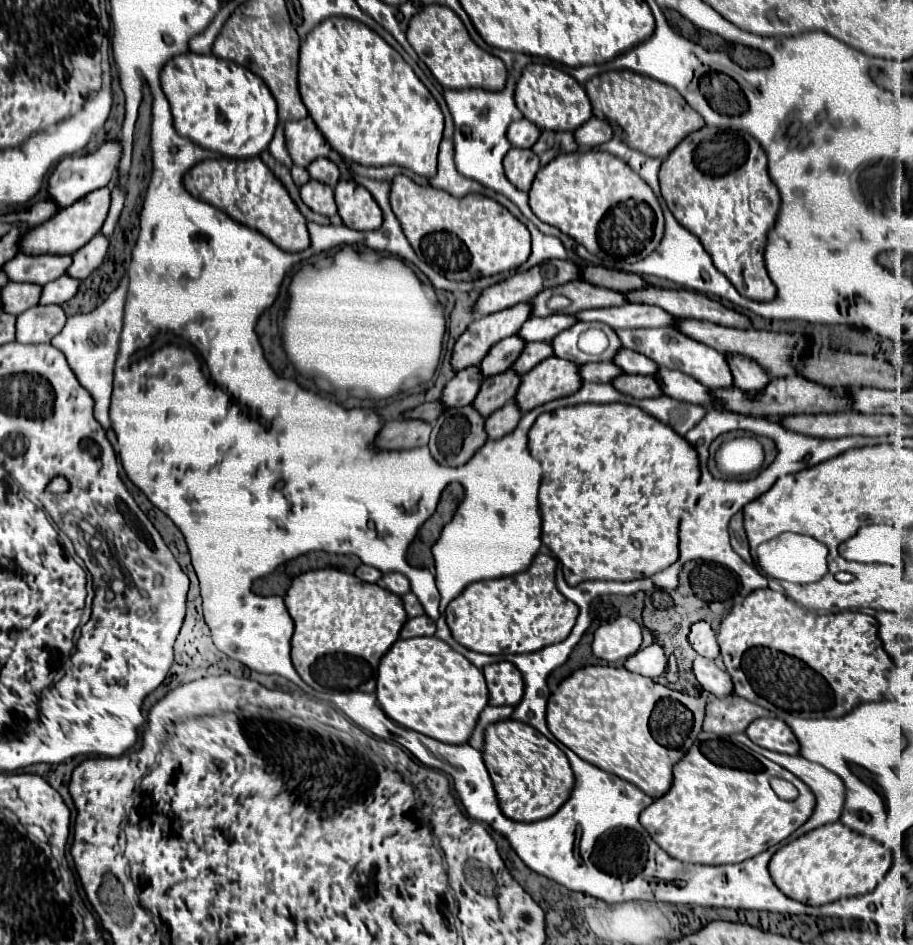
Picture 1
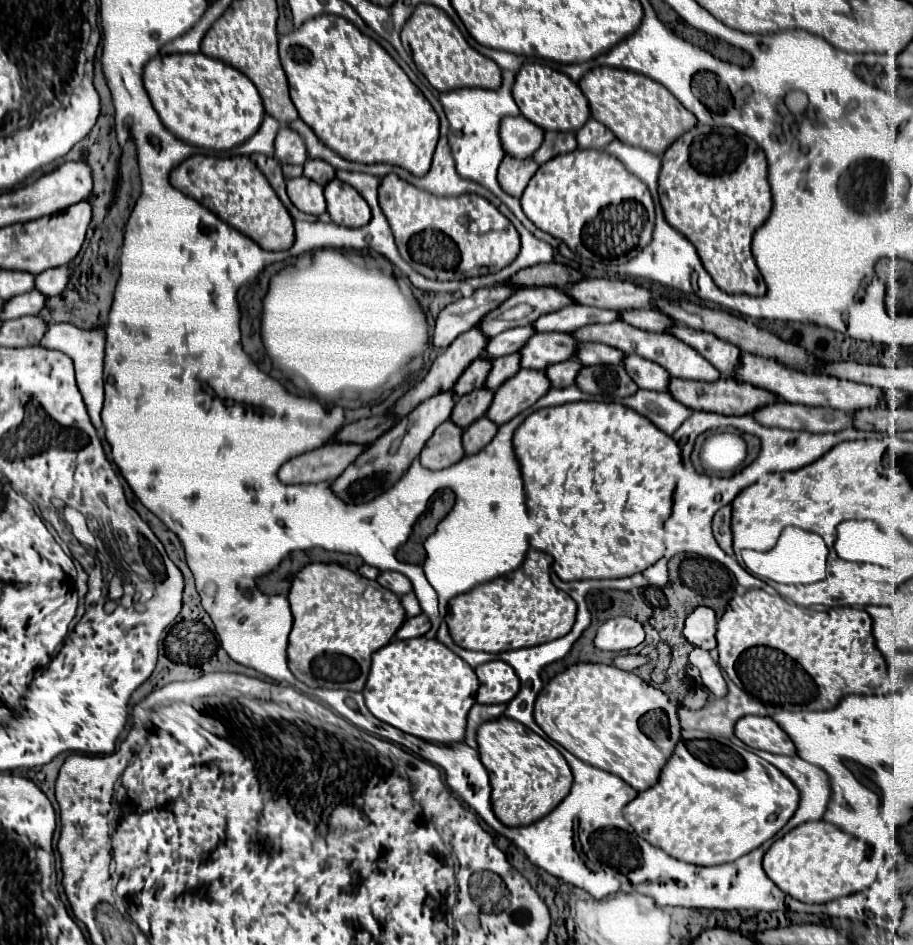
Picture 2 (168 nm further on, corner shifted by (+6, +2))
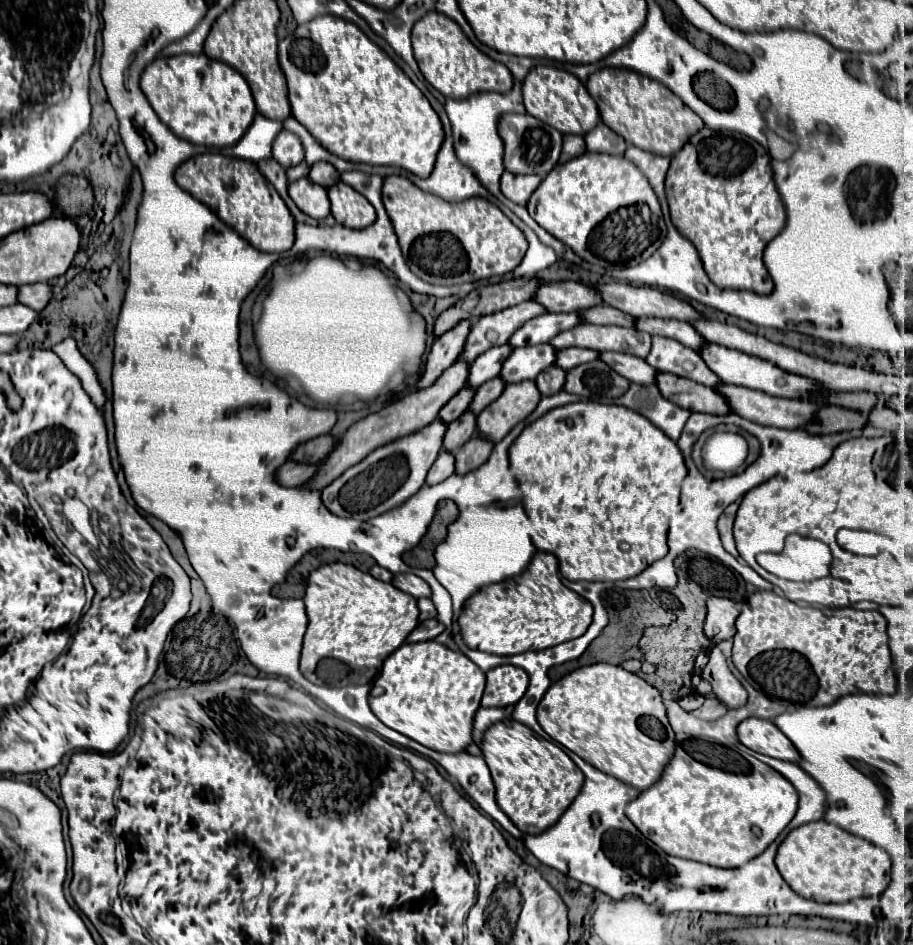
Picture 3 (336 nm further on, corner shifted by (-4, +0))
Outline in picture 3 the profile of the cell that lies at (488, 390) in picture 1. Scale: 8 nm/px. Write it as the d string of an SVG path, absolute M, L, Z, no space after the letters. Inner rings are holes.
M464 412L456 422L448 424L442 448L448 452L454 452L464 442L468 442L474 436L474 432L476 432L476 416L472 412Z

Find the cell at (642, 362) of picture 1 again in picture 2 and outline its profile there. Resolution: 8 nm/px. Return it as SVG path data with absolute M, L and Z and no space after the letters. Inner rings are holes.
M584 342L580 346L582 348L578 350L578 358L582 360L584 366L594 366L594 364L622 364L622 360L626 358L624 352L618 352L616 348L610 348L606 344Z

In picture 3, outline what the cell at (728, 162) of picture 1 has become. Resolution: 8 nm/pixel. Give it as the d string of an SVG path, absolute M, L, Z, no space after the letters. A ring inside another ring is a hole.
M702 128L672 158L664 184L672 224L684 238L688 238L696 246L708 278L718 288L770 294L774 284L762 262L762 252L766 244L784 228L786 214L776 184L772 180L768 152L748 136L724 134L714 132L710 128Z

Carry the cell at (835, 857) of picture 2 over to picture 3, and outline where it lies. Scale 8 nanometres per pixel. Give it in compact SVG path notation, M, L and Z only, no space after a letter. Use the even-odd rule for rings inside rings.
M826 820L792 830L778 846L776 866L796 894L816 902L846 902L860 896L878 896L892 880L892 860L882 848Z

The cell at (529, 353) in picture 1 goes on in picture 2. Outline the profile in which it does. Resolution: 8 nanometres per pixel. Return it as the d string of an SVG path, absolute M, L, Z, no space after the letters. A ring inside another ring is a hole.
M520 352L518 354L496 358L494 364L492 364L490 376L486 380L486 388L496 390L500 384L504 384L508 378L512 378L520 370L520 360L522 360L522 354Z

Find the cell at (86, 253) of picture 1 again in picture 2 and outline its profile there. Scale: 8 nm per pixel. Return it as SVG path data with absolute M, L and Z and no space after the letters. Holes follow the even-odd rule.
M58 266L58 268L50 268L42 274L36 276L36 290L40 290L46 296L58 296L58 292L62 292L66 288L70 280L70 266Z

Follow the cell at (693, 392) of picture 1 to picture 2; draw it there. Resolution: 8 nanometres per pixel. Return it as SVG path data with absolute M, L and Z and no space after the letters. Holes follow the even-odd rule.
M626 356L624 366L626 366L628 374L634 378L634 382L638 384L638 388L668 392L672 376L662 366L650 362L646 358L640 358L640 356Z

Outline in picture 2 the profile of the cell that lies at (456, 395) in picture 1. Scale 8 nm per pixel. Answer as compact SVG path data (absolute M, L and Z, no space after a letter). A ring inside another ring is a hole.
M454 390L440 392L436 396L430 396L422 404L418 404L392 430L388 430L384 436L374 440L368 446L368 450L350 468L346 468L346 472L342 472L342 476L338 476L332 482L332 490L346 502L368 502L374 496L382 494L386 488L390 488L404 474L404 470L410 466L410 462L414 458L418 458L422 446L432 436L434 428L450 418L454 404L456 404Z

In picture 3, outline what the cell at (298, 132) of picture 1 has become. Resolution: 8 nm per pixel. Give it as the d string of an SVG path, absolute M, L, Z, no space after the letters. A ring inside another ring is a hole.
M280 130L278 138L274 138L272 144L272 158L282 166L282 168L290 168L296 166L298 162L304 160L304 148L300 146L300 140L296 138L296 134L288 132L288 130Z

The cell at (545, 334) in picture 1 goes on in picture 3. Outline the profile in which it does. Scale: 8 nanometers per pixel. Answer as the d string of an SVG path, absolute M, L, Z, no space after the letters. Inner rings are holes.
M504 344L504 346L494 346L494 348L486 350L484 354L480 354L468 368L468 382L466 382L466 386L476 390L478 386L488 382L490 378L498 376L504 358L508 358L510 352L512 352L512 348L508 344Z

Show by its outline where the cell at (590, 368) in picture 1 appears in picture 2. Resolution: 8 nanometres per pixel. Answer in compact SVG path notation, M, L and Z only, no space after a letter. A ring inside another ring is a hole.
M566 360L566 362L558 362L546 368L546 376L552 382L552 388L568 388L574 384L578 372L582 370L584 364L580 364L580 360Z

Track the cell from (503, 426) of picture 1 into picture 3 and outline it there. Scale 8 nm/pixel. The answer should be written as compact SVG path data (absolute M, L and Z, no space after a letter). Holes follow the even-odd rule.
M474 436L460 450L454 452L454 456L456 456L454 474L468 474L468 472L476 470L480 464L484 464L488 460L490 452L492 452L492 442L480 438L480 436Z

